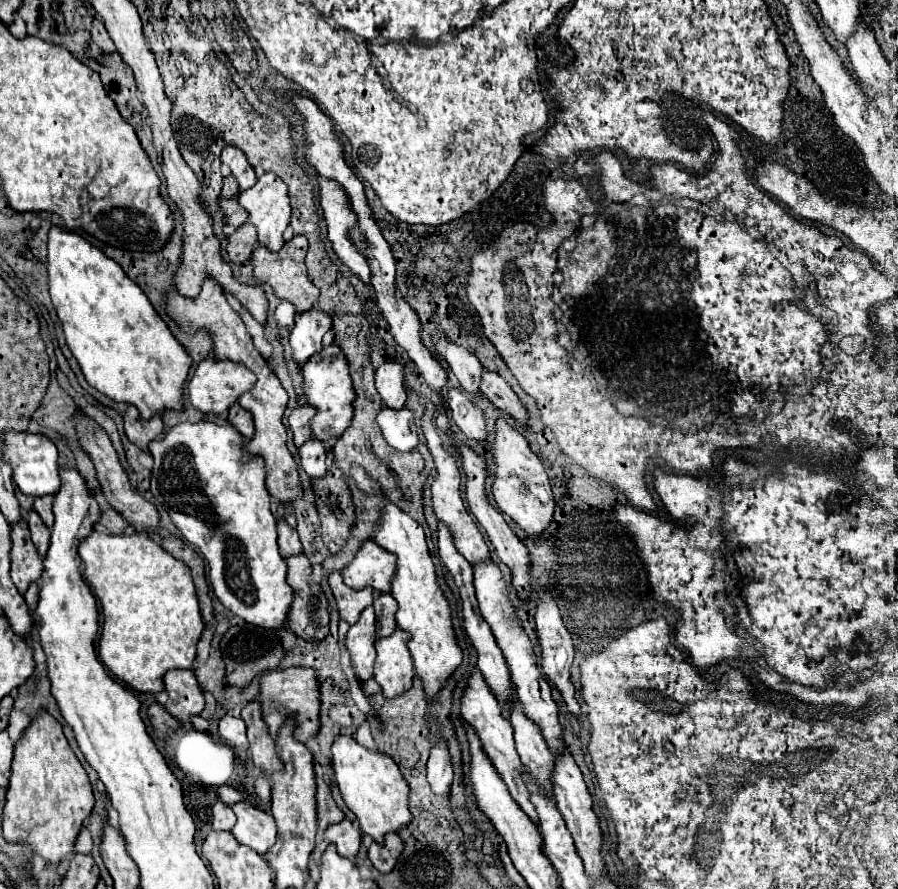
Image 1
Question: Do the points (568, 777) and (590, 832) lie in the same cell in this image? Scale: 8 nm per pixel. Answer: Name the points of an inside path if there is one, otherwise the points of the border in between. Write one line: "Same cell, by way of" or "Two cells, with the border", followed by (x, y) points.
Same cell, by way of (574, 806)

